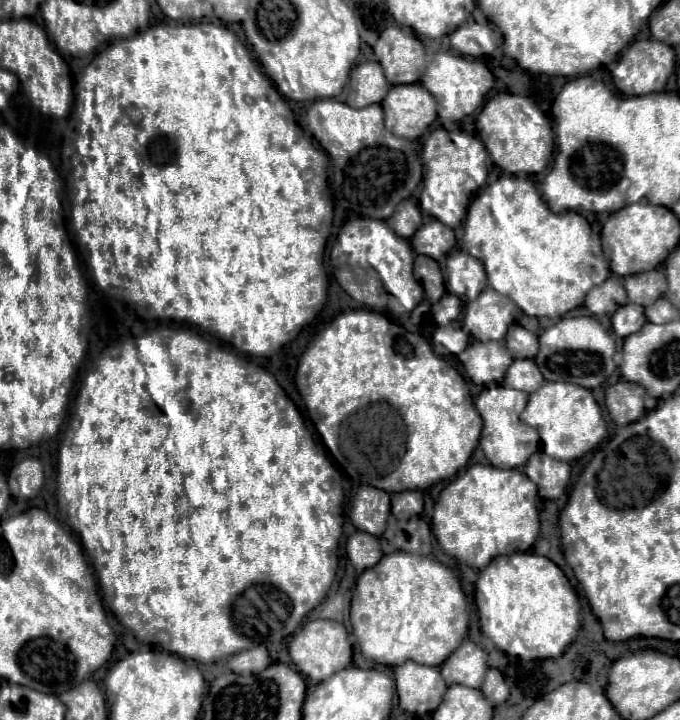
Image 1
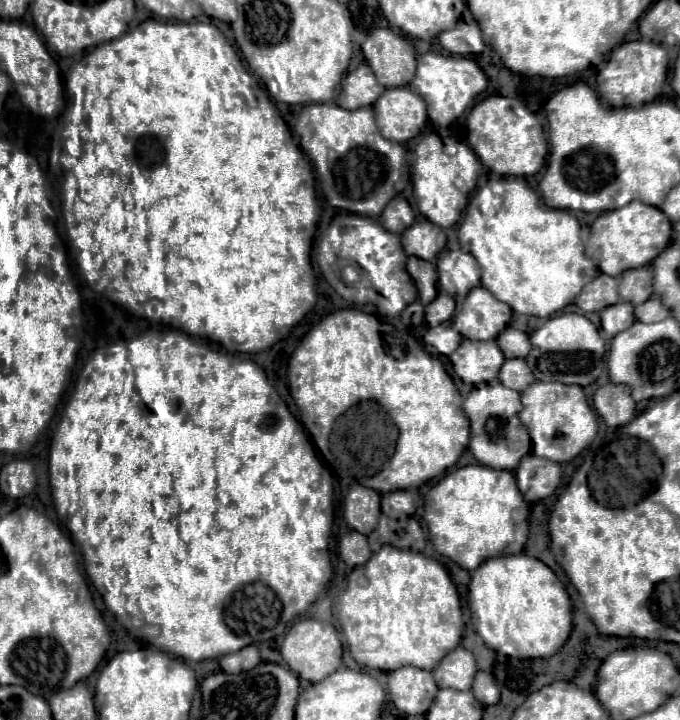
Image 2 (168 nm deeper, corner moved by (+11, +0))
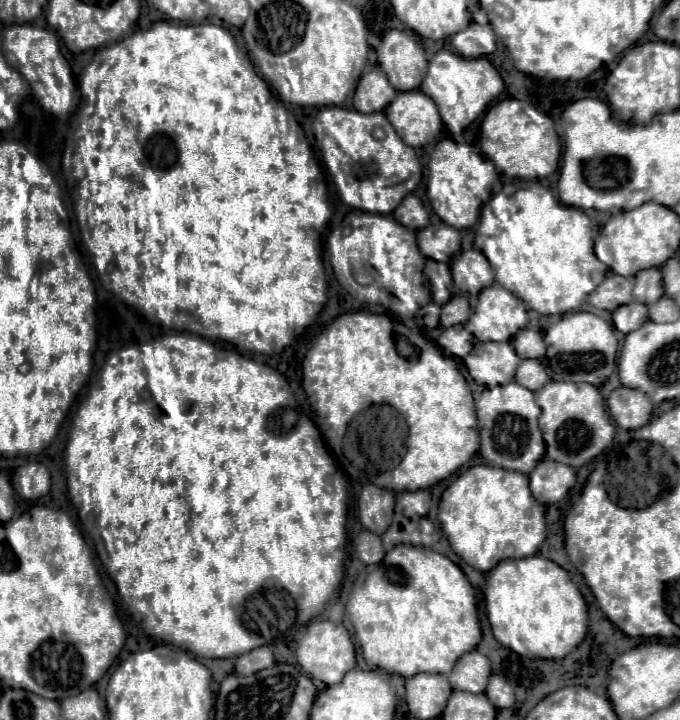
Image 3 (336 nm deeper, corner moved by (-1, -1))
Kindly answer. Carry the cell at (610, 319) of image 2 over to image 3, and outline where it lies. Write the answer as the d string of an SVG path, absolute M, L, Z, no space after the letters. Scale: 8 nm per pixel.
M632 302L614 310L614 326L624 334L634 332L646 320L648 320L648 308L640 302Z

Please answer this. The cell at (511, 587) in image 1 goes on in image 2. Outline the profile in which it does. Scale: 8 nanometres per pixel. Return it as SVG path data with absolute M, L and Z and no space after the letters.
M524 553L486 559L472 573L468 605L476 633L490 649L509 658L552 657L572 629L572 607L564 585L548 565Z

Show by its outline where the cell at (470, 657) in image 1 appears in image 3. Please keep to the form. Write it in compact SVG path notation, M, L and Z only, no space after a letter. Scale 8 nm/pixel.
M476 650L464 654L448 676L454 690L466 690L474 694L484 692L488 678L490 678L490 660Z

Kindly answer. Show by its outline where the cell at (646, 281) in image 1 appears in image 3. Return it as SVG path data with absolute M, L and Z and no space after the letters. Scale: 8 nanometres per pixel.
M648 268L634 276L634 300L640 304L654 304L664 296L662 288L662 274L658 268Z

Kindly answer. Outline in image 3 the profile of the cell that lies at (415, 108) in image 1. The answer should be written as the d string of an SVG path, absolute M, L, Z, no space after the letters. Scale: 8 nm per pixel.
M420 90L398 92L398 96L384 110L384 114L388 116L396 134L412 148L422 148L422 146L430 144L442 130L442 120L440 120L440 114L436 112L436 104L432 104L432 100L428 100L428 96L424 96L424 92L420 92Z

